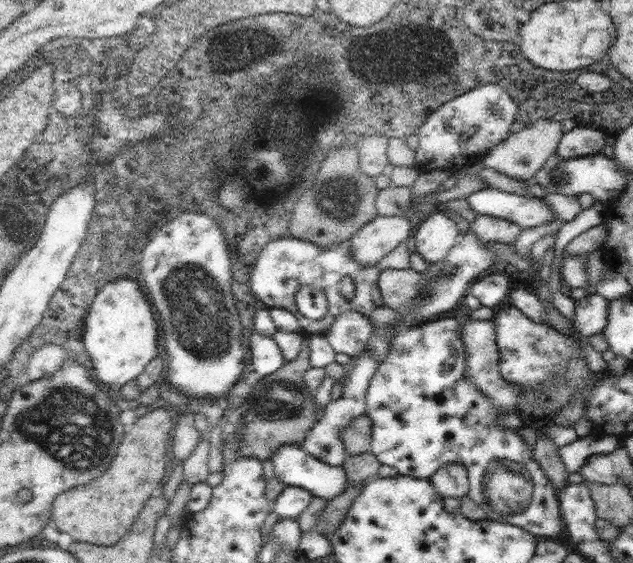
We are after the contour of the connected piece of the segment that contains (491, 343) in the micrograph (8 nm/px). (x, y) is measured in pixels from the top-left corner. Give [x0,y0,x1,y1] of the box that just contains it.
[462,319,525,412]

